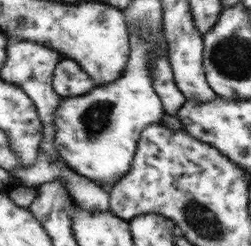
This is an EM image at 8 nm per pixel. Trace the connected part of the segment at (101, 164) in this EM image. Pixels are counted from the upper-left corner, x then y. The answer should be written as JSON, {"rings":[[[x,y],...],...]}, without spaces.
{"rings":[[[127,28],[131,41],[131,55],[127,61],[128,69],[120,77],[108,84],[95,86],[88,94],[66,96],[61,98],[54,111],[54,142],[53,147],[66,165],[76,175],[88,179],[96,185],[115,184],[130,170],[140,131],[148,125],[162,123],[165,113],[159,95],[152,87],[150,59],[156,57],[152,52],[152,44],[140,36],[138,30]]]}

